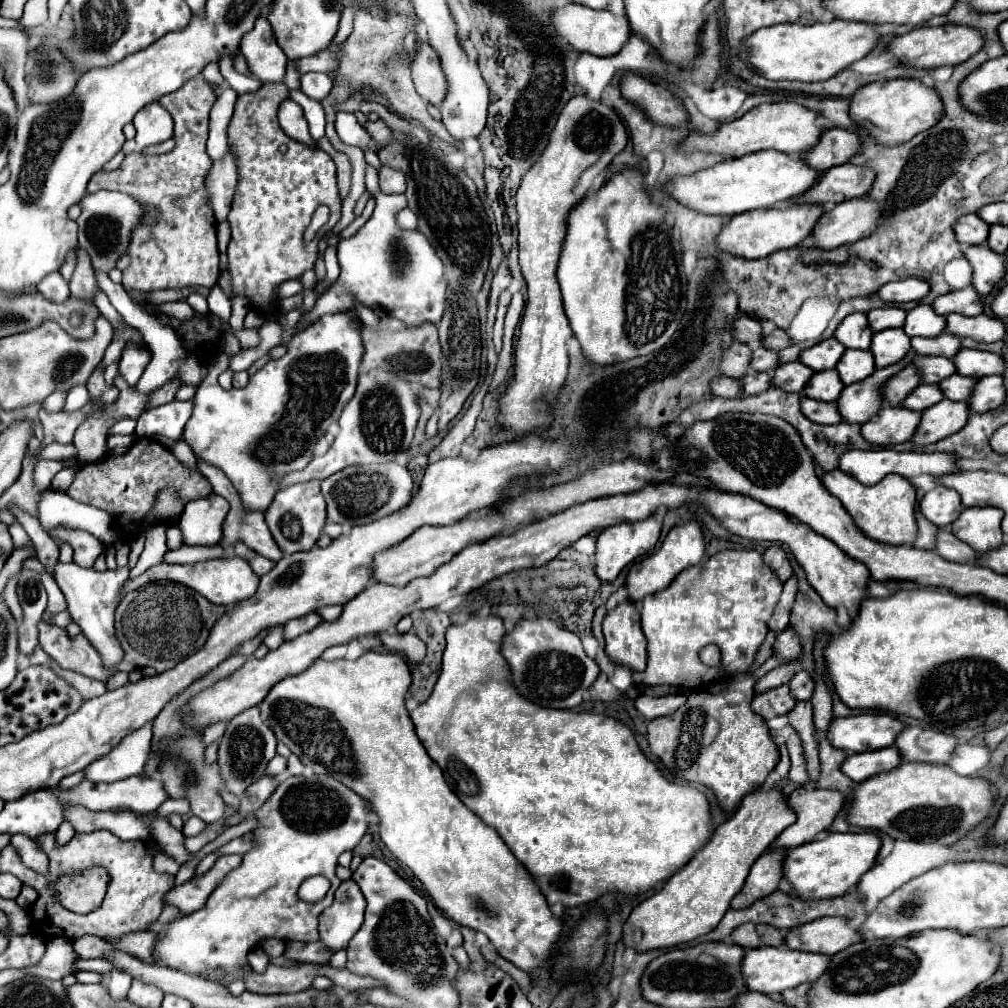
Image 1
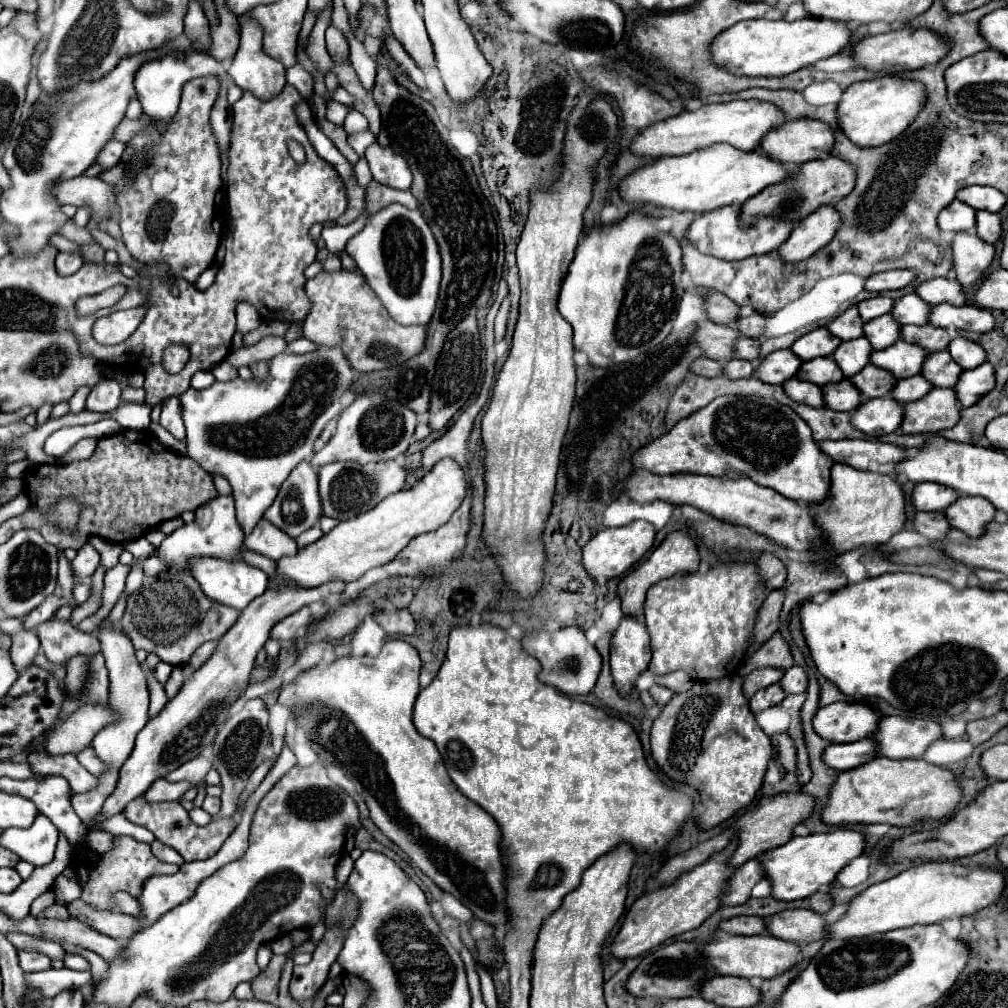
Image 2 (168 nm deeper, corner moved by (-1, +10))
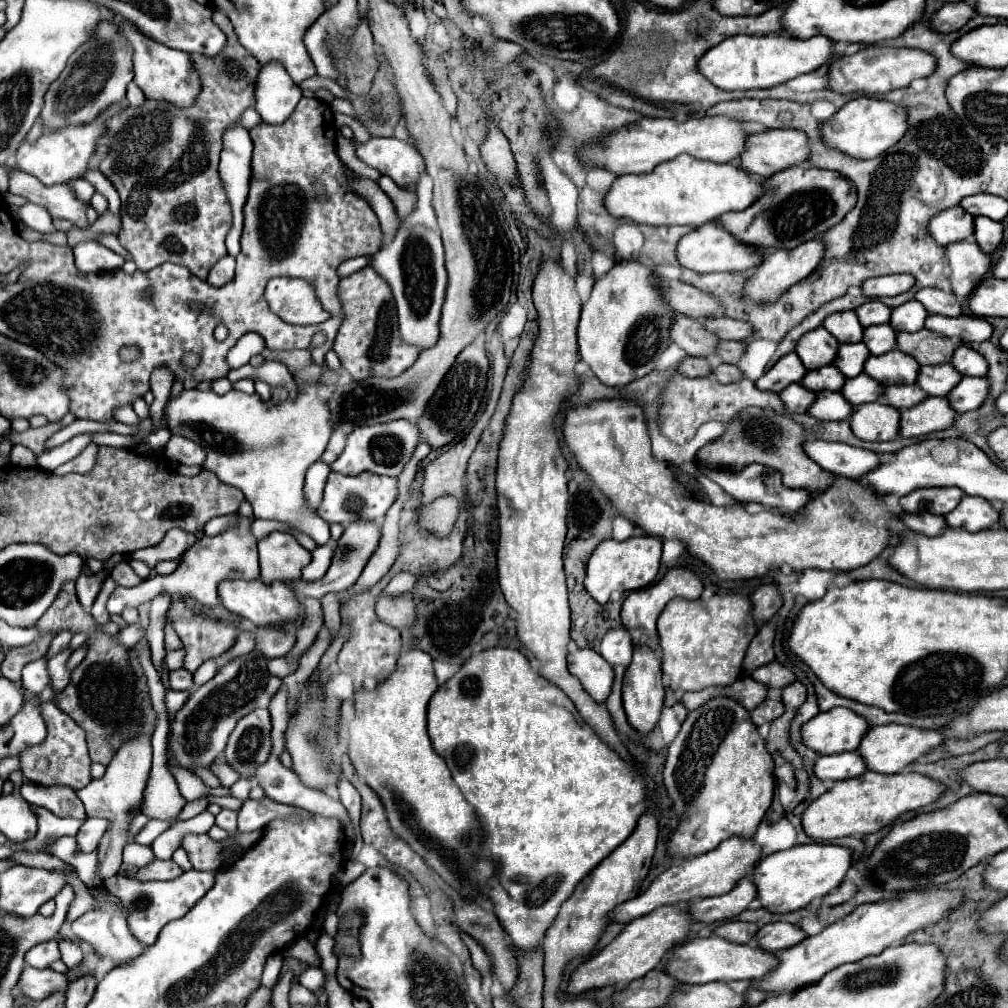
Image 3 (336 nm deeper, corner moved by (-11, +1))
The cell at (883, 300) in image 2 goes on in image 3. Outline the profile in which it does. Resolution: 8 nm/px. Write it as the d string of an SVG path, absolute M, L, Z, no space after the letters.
M868 301L860 307L854 309L858 315L858 321L862 327L870 327L870 325L880 325L880 323L888 323L890 321L890 313L892 309L886 307L882 301Z

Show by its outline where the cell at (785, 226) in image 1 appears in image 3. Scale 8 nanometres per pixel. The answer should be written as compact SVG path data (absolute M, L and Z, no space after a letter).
M710 221L704 227L690 231L688 235L684 235L678 241L676 259L682 267L686 267L690 271L696 271L696 273L716 273L716 271L738 271L738 273L742 273L742 271L748 271L748 269L756 267L762 261L760 251L764 251L764 249L752 249L750 245L744 245L744 243L736 241L716 221Z

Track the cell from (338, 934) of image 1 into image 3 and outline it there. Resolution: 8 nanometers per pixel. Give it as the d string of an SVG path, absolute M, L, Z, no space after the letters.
M304 971L304 973L300 973L300 977L298 977L298 981L300 981L300 985L304 985L306 989L310 989L310 991L318 991L320 987L324 987L324 973L322 971Z

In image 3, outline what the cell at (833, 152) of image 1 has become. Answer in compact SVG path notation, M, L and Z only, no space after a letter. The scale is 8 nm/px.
M774 129L752 133L746 137L740 169L754 173L762 179L808 161L808 137L794 129Z

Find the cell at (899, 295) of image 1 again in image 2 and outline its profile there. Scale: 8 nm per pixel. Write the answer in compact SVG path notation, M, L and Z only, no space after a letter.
M890 270L890 272L880 272L870 278L866 278L866 290L870 292L886 292L886 290L898 290L914 282L914 272L908 270Z

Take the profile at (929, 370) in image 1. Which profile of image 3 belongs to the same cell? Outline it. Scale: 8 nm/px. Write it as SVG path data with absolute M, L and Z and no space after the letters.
M892 349L890 353L878 357L870 355L864 365L864 373L880 381L884 387L916 383L918 369L920 365L914 361L914 357L906 357L906 353L900 353L900 349Z

